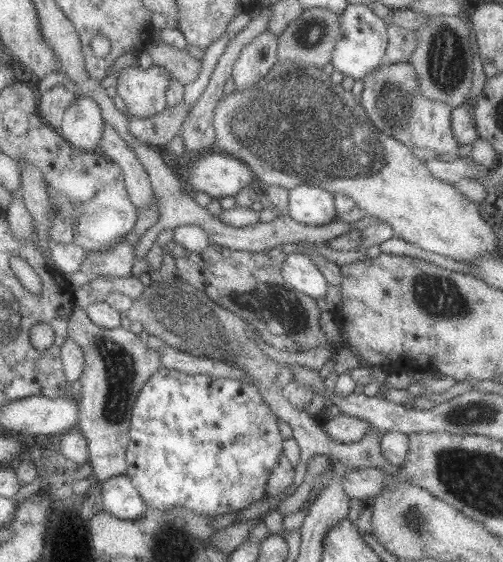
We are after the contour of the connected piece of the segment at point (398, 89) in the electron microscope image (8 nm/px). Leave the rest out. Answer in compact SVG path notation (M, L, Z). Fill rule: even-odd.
M409 62L380 64L362 80L363 89L359 103L381 134L396 138L424 164L433 158L444 162L459 158L459 144L454 138L450 122L452 108L418 92L416 73Z

